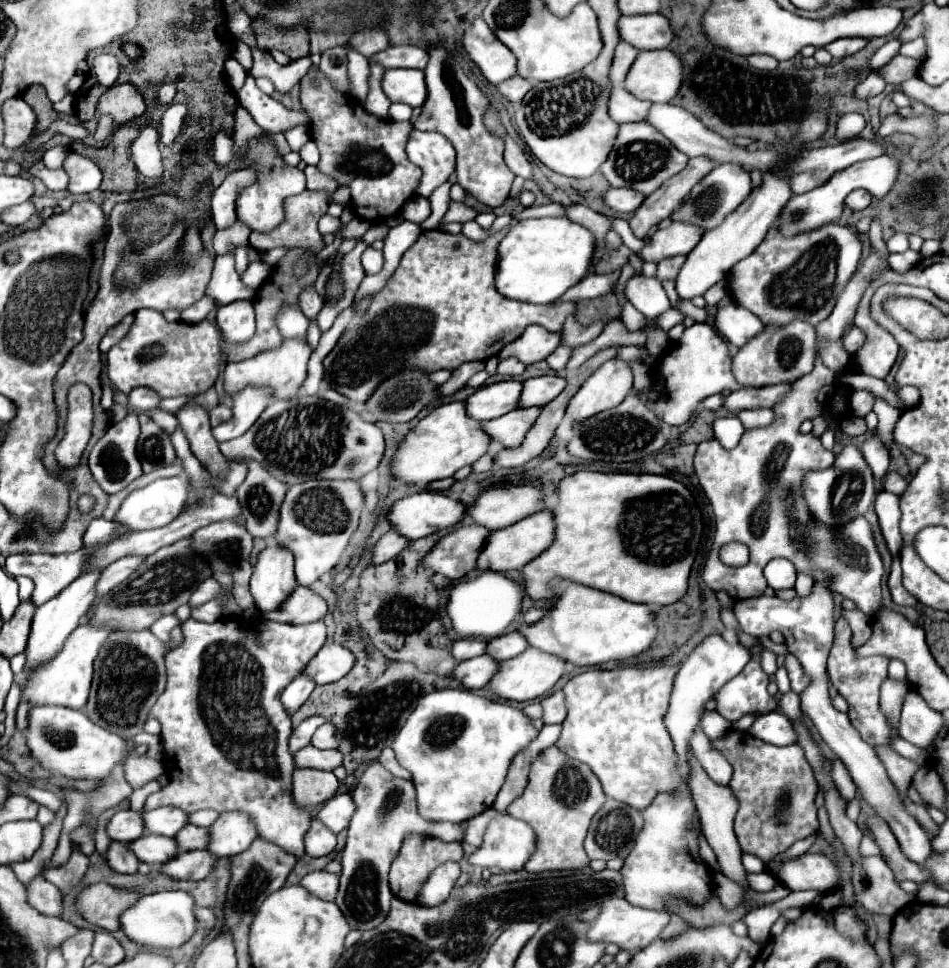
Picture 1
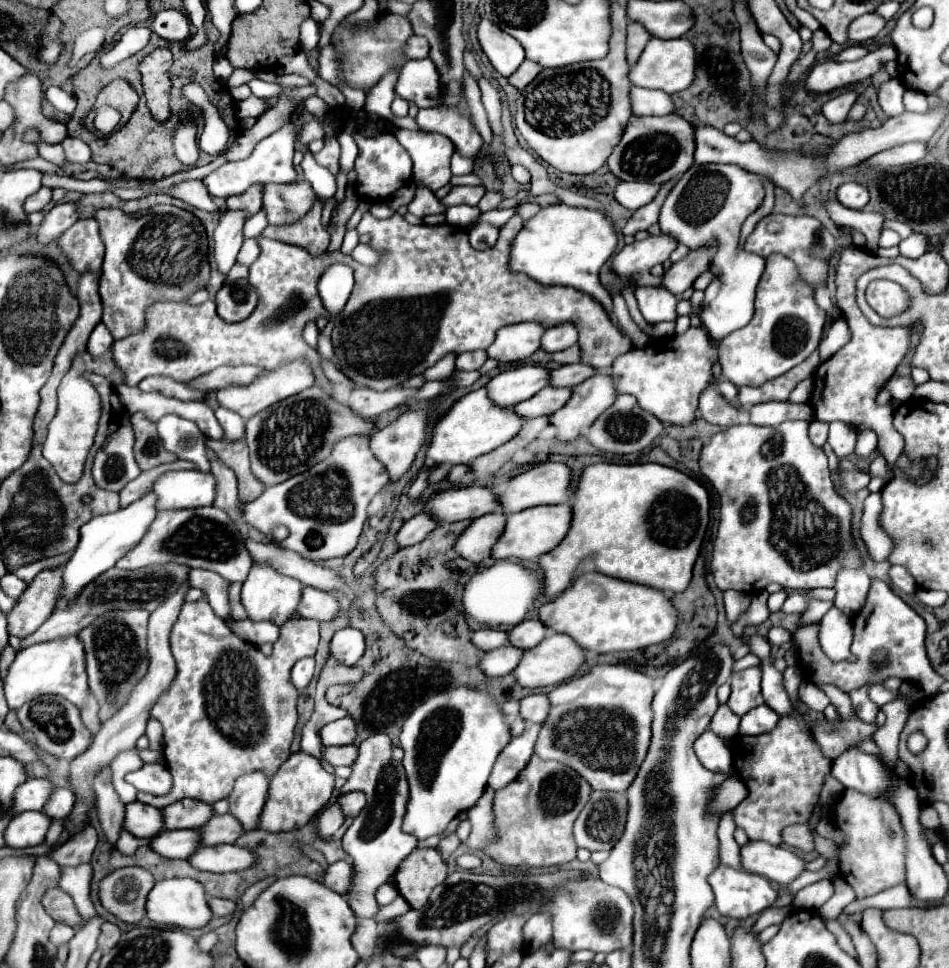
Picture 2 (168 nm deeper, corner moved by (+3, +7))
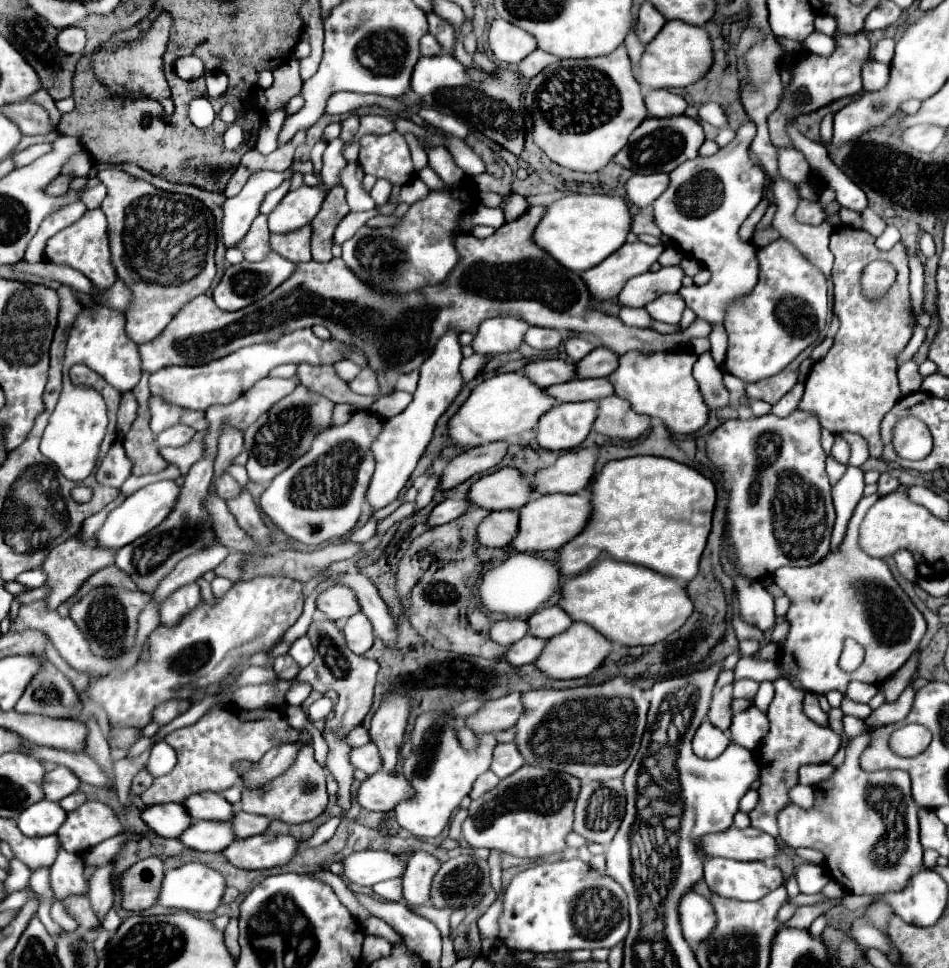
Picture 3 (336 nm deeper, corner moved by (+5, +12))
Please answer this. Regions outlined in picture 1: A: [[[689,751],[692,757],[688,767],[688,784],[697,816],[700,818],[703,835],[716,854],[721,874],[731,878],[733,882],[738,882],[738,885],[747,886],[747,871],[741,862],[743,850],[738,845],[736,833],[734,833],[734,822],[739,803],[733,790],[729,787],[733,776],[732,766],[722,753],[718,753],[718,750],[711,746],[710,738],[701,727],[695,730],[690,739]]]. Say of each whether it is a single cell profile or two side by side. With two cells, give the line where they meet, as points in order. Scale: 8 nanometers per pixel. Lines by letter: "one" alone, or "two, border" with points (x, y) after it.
A: two, border (692, 755), (710, 778), (718, 783), (728, 785)

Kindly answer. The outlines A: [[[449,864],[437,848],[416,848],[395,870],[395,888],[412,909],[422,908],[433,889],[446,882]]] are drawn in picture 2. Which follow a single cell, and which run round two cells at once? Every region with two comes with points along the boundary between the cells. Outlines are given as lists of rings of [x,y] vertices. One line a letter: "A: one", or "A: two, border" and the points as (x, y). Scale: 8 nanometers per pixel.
A: one

